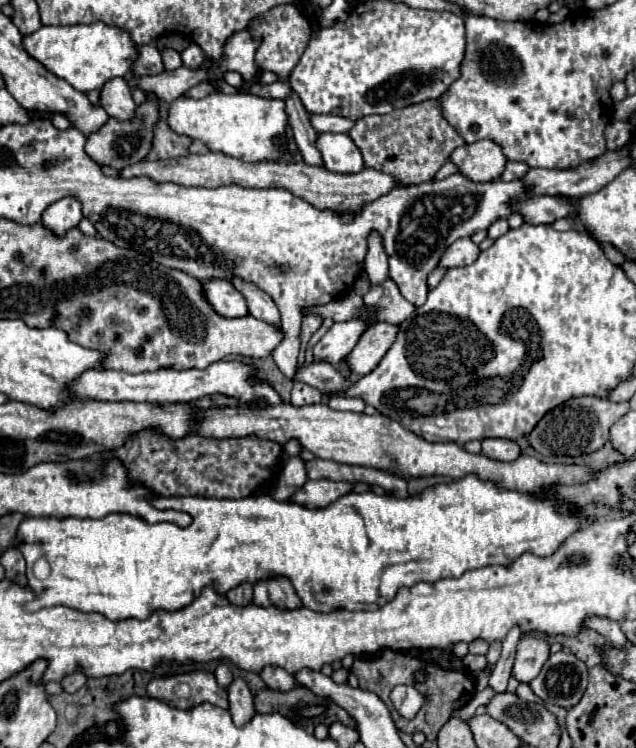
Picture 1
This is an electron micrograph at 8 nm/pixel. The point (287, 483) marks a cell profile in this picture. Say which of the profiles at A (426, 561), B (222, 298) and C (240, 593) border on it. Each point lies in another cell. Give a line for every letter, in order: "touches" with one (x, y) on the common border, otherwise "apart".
A: touches (277, 499)
B: apart
C: apart

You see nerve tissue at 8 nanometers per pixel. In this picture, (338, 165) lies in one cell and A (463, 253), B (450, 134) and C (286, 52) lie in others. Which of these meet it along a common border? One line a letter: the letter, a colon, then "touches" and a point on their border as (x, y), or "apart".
A: apart
B: touches (357, 148)
C: apart

